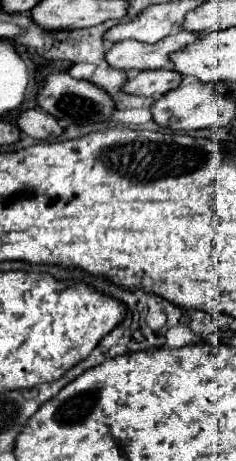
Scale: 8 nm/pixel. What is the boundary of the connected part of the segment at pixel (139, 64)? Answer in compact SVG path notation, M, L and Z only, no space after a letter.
M179 30L155 44L143 44L137 40L115 42L107 50L107 62L123 70L159 70L171 64L169 54L195 42L199 34L189 30Z

